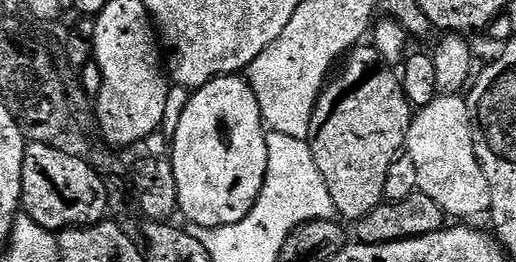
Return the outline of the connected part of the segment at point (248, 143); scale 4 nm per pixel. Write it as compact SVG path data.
M240 75L216 77L189 96L178 131L170 135L170 162L177 184L179 212L188 223L207 229L221 229L250 215L266 179L266 126L258 99Z

